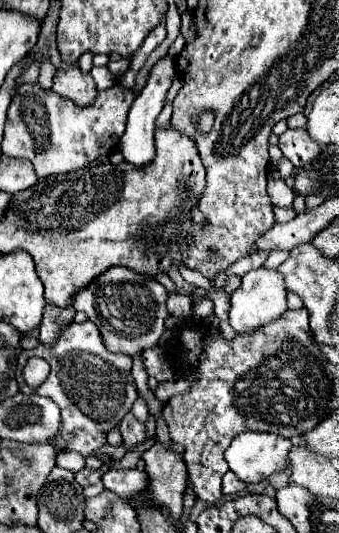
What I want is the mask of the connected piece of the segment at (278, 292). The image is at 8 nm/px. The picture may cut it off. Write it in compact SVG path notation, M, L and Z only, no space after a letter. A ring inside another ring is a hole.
M259 267L255 271L249 271L243 275L241 287L231 295L231 309L229 309L229 323L237 333L245 333L251 329L257 329L261 325L267 325L269 321L277 319L287 309L287 289L285 281L281 281L281 273L277 269L265 269Z

